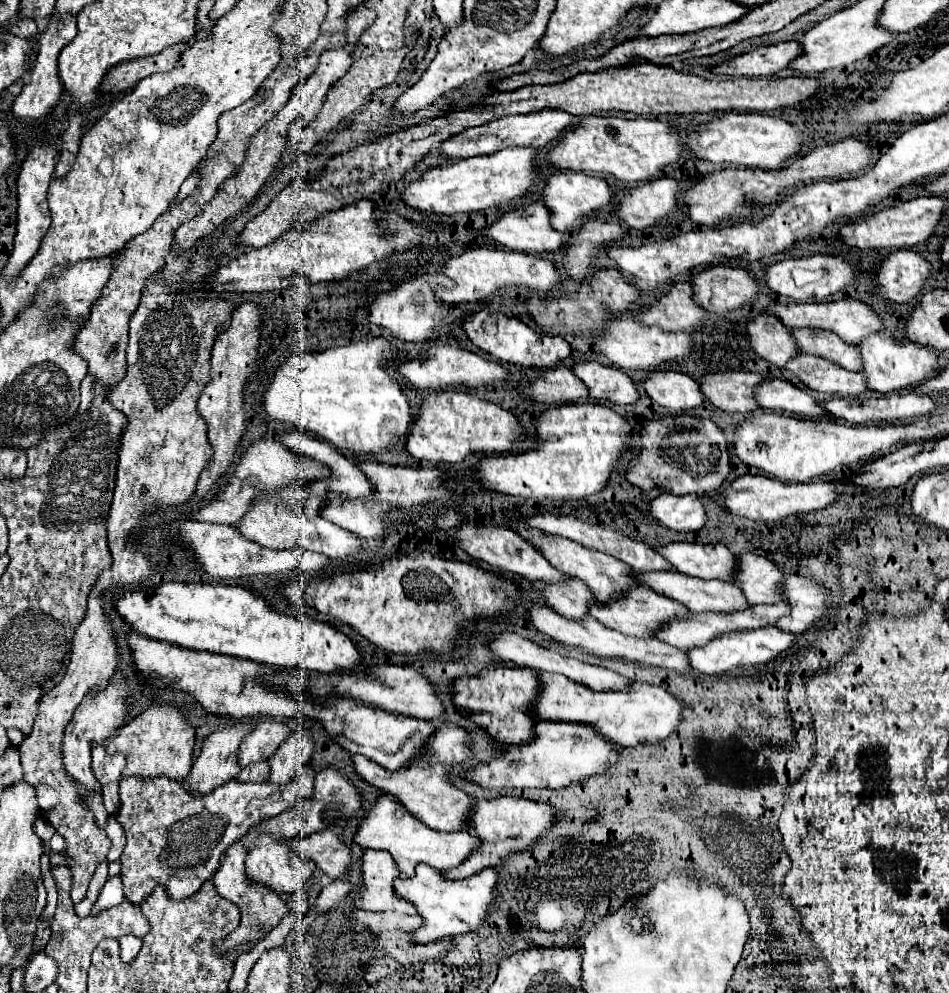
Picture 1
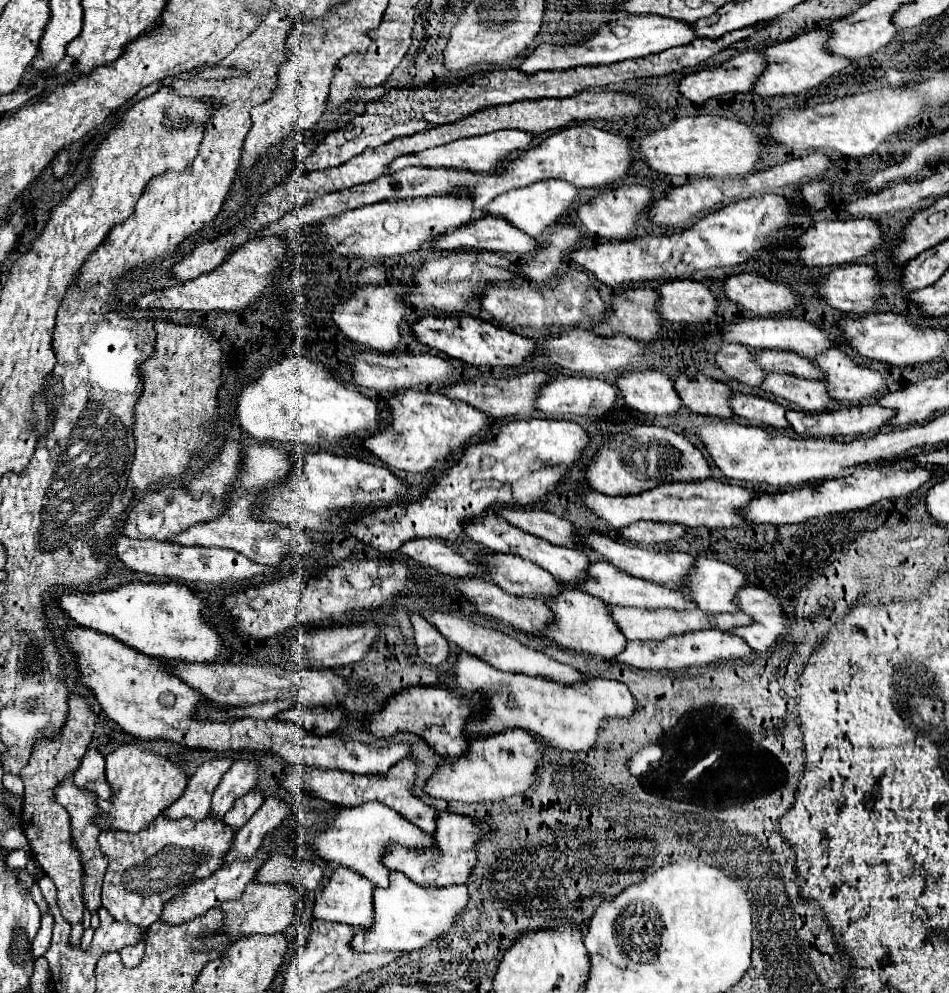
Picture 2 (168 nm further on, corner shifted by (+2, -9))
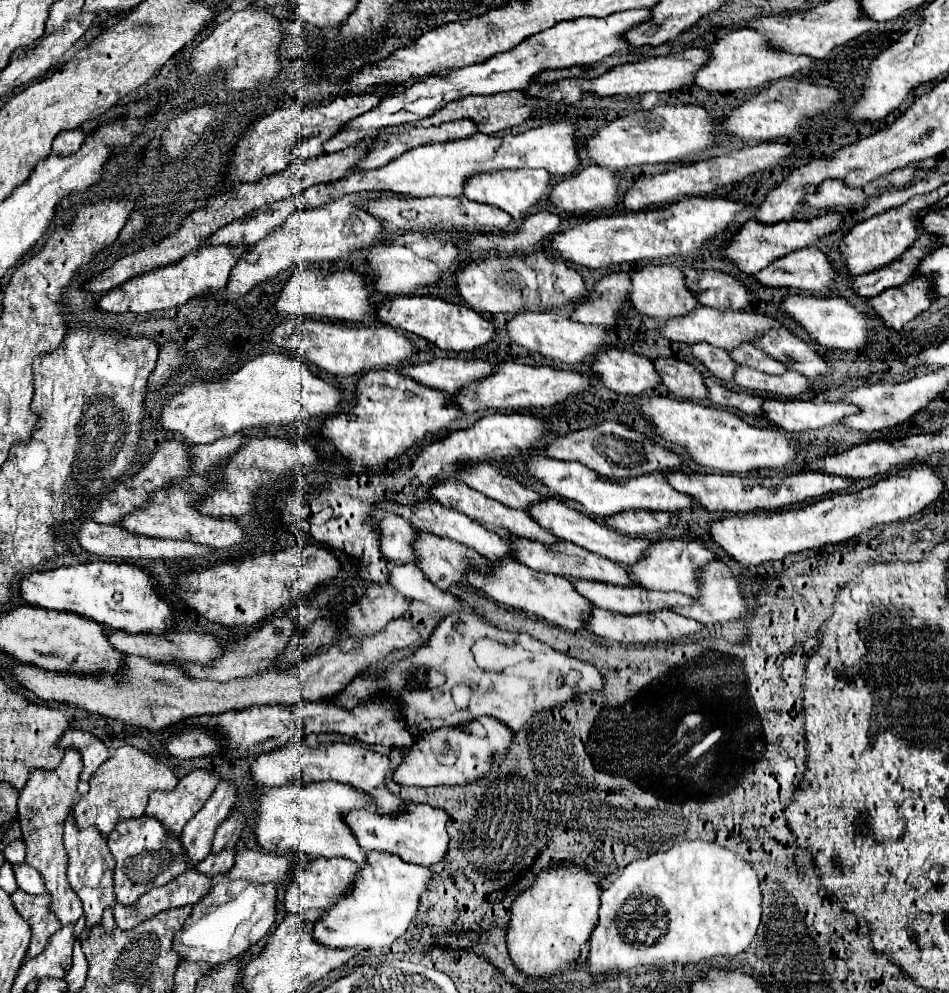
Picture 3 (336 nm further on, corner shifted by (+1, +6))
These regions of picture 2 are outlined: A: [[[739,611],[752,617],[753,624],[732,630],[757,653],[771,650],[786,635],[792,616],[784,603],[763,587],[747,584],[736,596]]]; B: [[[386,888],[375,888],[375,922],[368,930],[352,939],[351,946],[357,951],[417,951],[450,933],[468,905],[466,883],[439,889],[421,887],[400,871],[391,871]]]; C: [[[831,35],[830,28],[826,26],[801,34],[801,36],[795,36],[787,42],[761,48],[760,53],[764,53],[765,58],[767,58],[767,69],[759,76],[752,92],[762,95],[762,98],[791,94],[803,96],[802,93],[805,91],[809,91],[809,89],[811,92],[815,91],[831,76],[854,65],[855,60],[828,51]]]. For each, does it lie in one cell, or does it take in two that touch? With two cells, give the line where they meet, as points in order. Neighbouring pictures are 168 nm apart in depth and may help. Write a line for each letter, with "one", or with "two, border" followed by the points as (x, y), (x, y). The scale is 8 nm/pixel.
A: one
B: one
C: one

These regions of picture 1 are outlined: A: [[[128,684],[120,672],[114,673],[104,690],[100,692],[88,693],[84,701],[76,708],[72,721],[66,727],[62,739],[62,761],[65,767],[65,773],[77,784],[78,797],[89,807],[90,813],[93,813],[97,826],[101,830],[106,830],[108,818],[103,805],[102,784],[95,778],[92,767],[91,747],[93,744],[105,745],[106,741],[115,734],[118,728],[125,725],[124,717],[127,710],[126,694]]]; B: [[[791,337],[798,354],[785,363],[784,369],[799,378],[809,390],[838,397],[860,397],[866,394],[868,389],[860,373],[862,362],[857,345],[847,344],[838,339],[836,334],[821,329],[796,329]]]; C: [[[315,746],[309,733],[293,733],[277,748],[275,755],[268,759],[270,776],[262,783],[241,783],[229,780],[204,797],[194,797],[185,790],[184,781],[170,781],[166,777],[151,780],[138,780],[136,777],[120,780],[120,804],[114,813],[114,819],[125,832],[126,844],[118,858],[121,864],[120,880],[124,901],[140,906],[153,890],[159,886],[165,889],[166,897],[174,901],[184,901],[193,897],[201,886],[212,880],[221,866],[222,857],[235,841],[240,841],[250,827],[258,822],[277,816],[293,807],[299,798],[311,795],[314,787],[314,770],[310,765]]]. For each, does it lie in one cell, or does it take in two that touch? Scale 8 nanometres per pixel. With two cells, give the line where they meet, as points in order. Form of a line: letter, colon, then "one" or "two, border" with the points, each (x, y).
A: one
B: two, border (798, 353), (811, 353), (814, 356), (832, 361), (842, 368), (859, 372)
C: two, border (309, 764), (287, 784), (278, 785), (268, 781)

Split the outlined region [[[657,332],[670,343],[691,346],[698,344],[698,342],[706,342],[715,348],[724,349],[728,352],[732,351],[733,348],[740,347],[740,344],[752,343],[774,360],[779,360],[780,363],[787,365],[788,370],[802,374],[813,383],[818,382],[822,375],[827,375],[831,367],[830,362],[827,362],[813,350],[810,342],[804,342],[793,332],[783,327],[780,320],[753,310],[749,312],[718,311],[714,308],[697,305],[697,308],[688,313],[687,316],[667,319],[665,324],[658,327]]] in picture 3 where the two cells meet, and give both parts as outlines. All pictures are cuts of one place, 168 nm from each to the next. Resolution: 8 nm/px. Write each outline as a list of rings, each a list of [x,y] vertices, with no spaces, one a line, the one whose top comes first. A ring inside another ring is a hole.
[[[697,305],[697,308],[693,312],[688,313],[687,316],[667,319],[665,324],[658,327],[657,332],[670,343],[691,346],[698,344],[698,342],[706,342],[707,344],[712,344],[715,348],[730,352],[733,348],[740,347],[740,344],[751,343],[753,338],[757,338],[764,331],[778,327],[783,327],[780,320],[753,310],[749,312],[735,310],[718,311],[714,308]]]
[[[785,327],[770,328],[753,338],[751,343],[774,360],[787,365],[788,370],[802,374],[813,383],[830,371],[830,362],[817,354],[810,342],[804,342]]]

